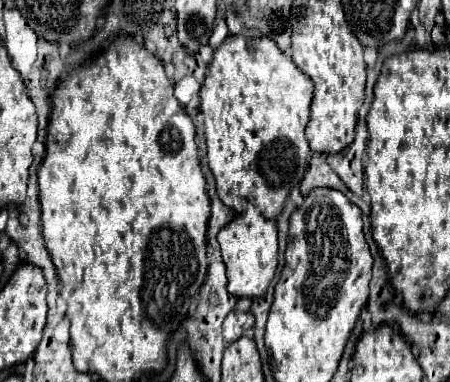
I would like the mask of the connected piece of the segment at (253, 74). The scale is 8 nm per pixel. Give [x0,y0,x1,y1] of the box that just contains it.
[200,28,312,218]

